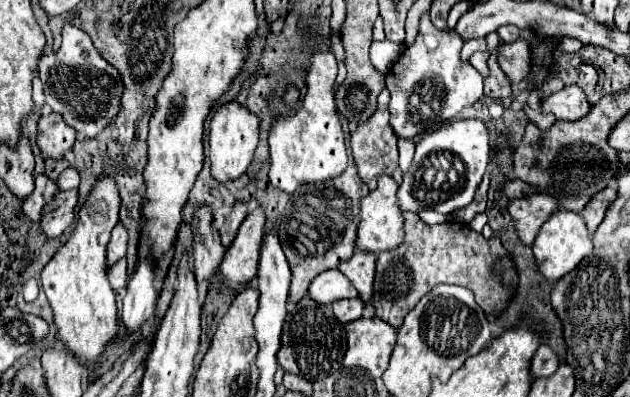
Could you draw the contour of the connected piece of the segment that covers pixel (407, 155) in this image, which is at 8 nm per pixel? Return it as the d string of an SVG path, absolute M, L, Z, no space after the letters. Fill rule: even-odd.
M399 139L399 167L403 171L409 169L413 161L413 151L415 151L415 145L411 139Z

